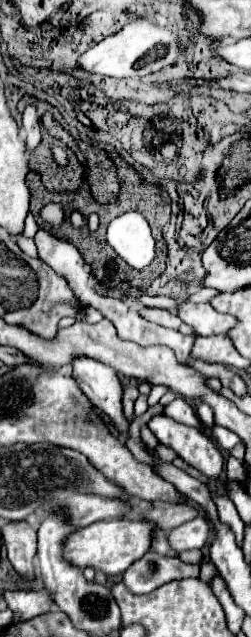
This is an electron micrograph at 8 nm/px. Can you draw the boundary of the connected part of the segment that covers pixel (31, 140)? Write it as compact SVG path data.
M28 105L24 109L24 113L22 113L22 129L24 129L28 151L36 149L38 143L40 143L40 121L38 121L34 105Z

